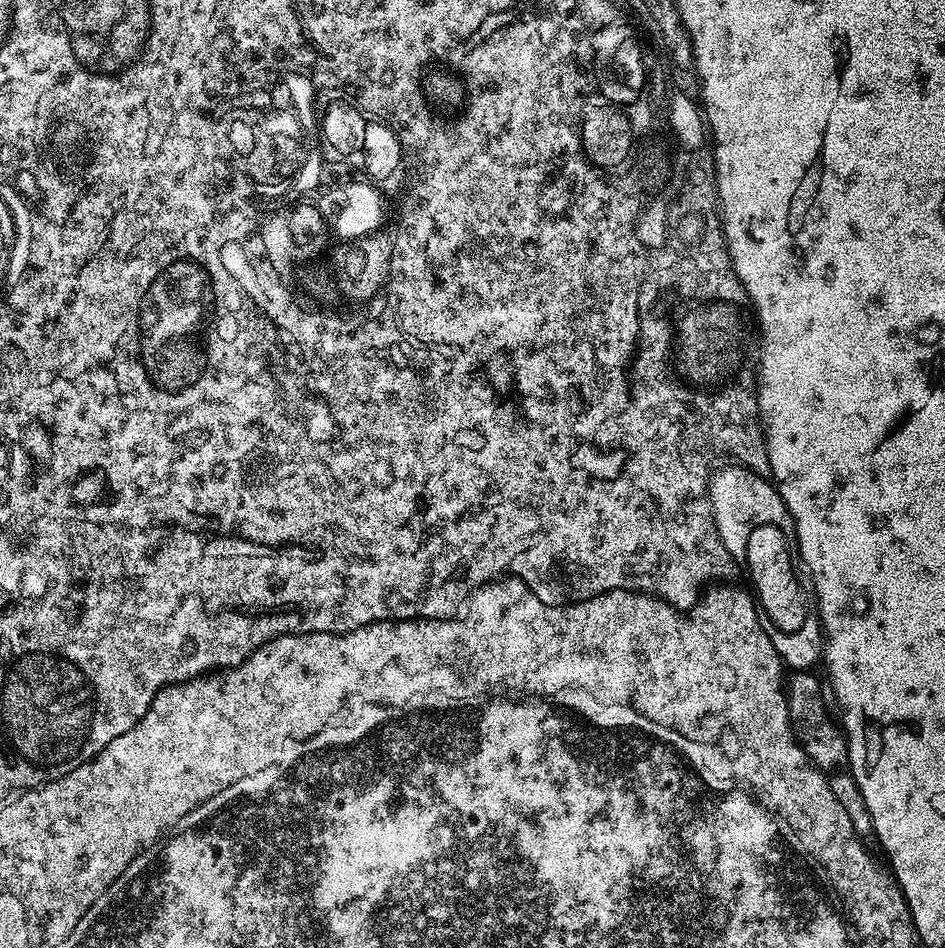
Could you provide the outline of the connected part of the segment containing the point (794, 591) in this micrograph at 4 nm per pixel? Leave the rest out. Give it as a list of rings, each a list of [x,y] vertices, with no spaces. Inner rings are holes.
[[[763,524],[755,527],[747,539],[744,562],[752,582],[751,589],[765,619],[769,619],[783,635],[795,635],[804,630],[806,608],[798,580],[793,573],[792,556],[787,544],[790,544],[788,537],[776,526]]]

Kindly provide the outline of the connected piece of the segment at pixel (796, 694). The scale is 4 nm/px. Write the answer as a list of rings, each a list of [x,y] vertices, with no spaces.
[[[796,670],[791,673],[792,677],[786,680],[786,695],[788,698],[788,717],[792,723],[792,731],[796,733],[796,740],[801,748],[812,761],[815,767],[819,768],[828,776],[830,790],[834,790],[834,798],[844,809],[846,815],[850,817],[850,822],[854,822],[854,830],[857,836],[868,838],[873,835],[872,815],[870,810],[866,810],[866,802],[862,798],[862,790],[858,790],[856,780],[848,768],[848,742],[842,731],[841,725],[832,721],[832,716],[828,713],[828,704],[824,701],[824,692],[820,689],[820,680],[816,676],[811,676],[811,671]]]

